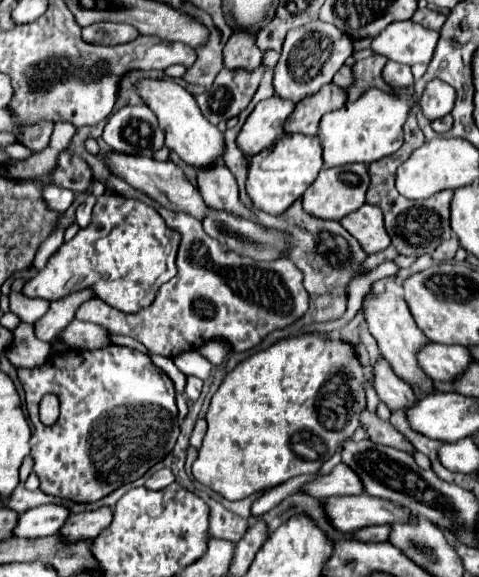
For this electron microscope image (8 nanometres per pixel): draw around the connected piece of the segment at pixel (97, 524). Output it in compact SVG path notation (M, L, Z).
M100 506L96 510L86 510L80 514L72 514L66 526L60 530L66 542L96 538L104 528L112 524L114 510L110 506Z

